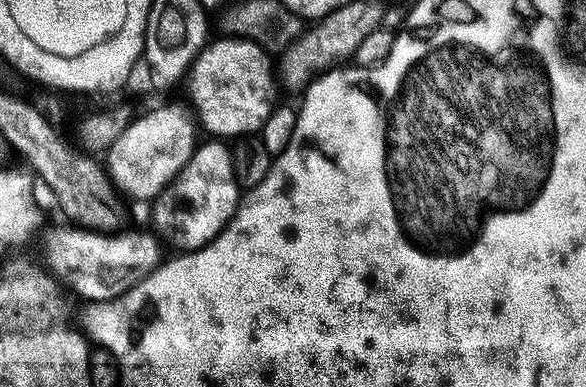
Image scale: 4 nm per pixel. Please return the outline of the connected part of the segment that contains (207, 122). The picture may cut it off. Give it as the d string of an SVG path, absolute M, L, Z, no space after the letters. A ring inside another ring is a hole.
M214 37L208 45L203 47L188 70L187 83L189 82L190 102L188 105L200 129L204 133L205 130L209 133L206 135L217 140L230 140L229 138L240 140L246 136L256 135L267 120L267 116L275 109L273 93L279 90L279 82L275 77L274 59L269 59L272 58L270 51L264 50L262 46L246 38L220 37L217 39Z

